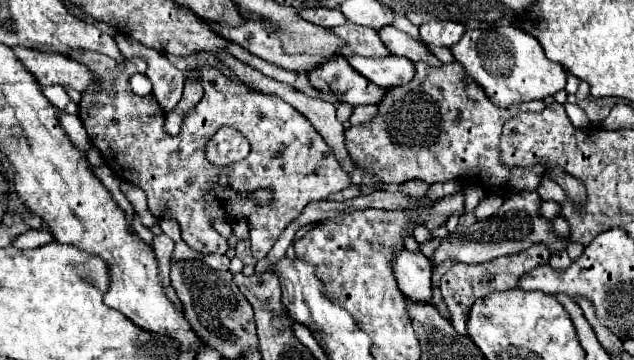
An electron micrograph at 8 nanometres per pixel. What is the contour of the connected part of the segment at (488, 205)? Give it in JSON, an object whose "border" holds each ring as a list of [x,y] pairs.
{"border":[[[488,194],[488,196],[480,202],[480,206],[474,210],[476,220],[486,220],[486,218],[494,216],[502,206],[503,202],[503,197],[495,194]]]}

